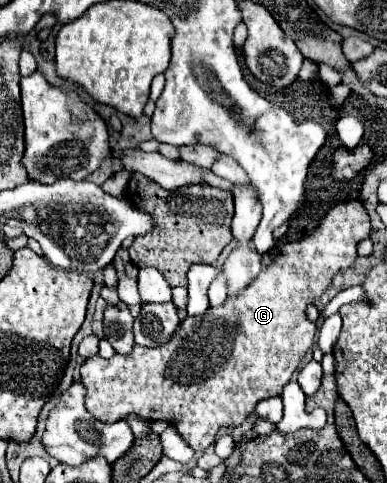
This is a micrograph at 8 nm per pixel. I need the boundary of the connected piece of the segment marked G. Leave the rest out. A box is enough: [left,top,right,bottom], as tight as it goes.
[81,201,371,453]

